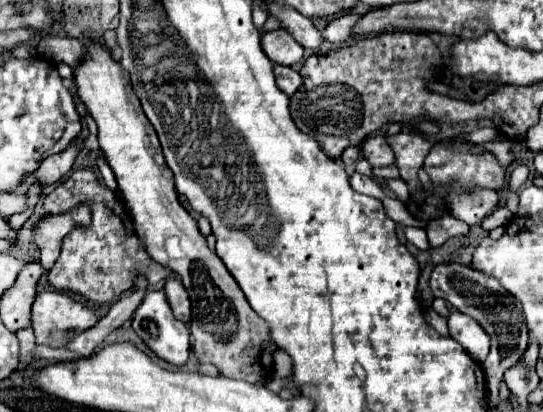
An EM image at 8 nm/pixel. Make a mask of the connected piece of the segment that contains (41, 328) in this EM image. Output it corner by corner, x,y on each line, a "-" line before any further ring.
40,292
32,306
36,342
52,348
60,348
74,332
92,328
96,322
98,316
90,308
62,292

